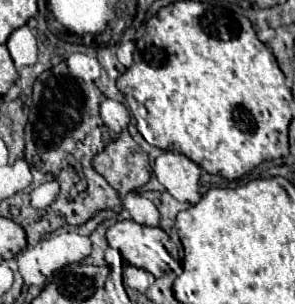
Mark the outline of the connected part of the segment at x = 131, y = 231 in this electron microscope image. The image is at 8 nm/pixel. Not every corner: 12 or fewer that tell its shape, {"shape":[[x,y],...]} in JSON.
{"shape":[[117,221],[109,247],[155,277],[175,269],[161,227]]}

